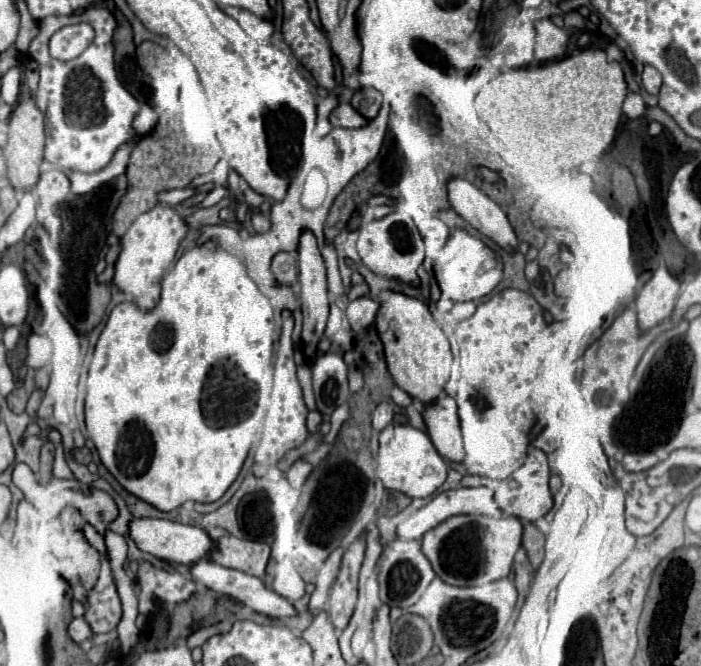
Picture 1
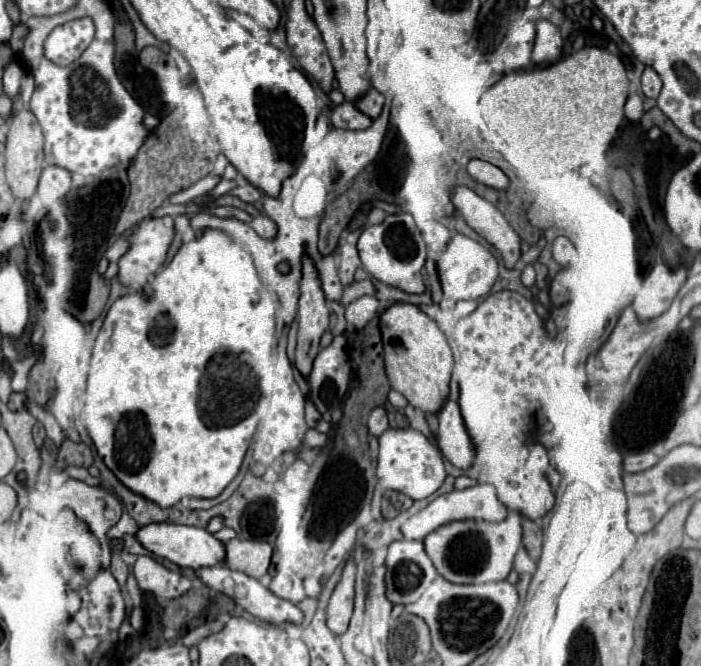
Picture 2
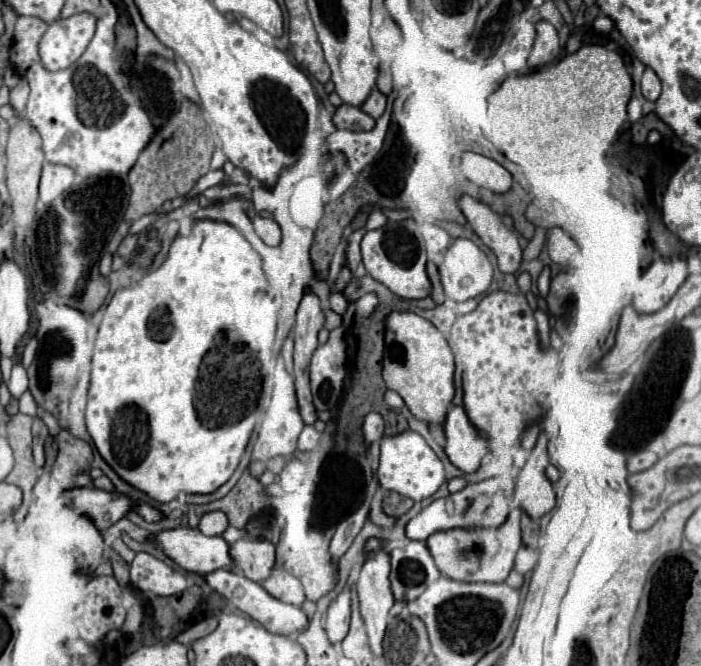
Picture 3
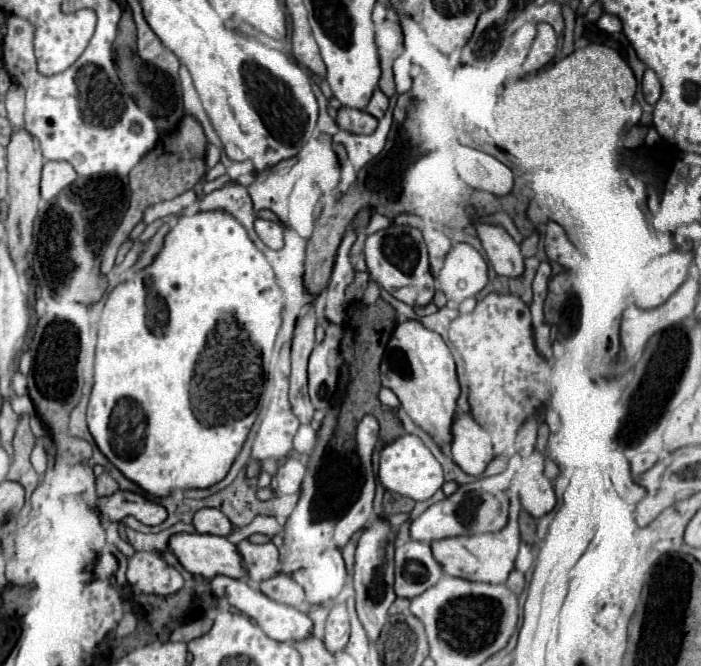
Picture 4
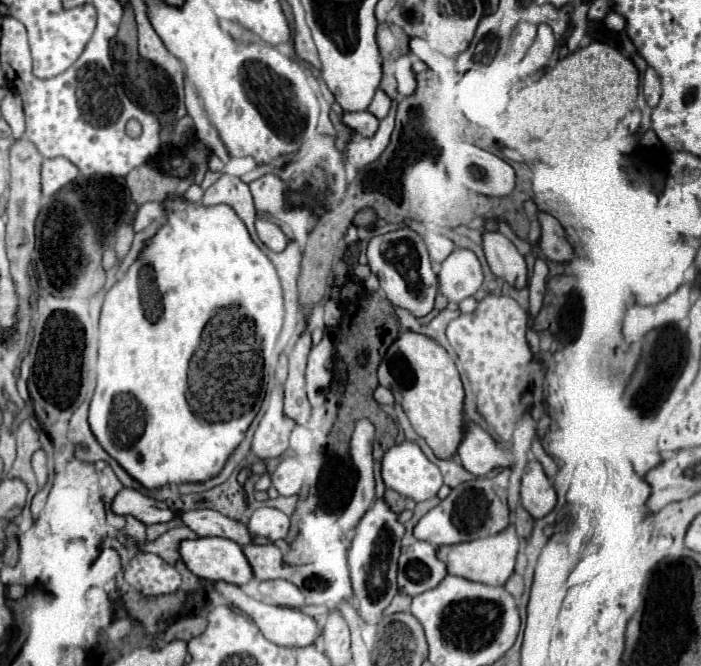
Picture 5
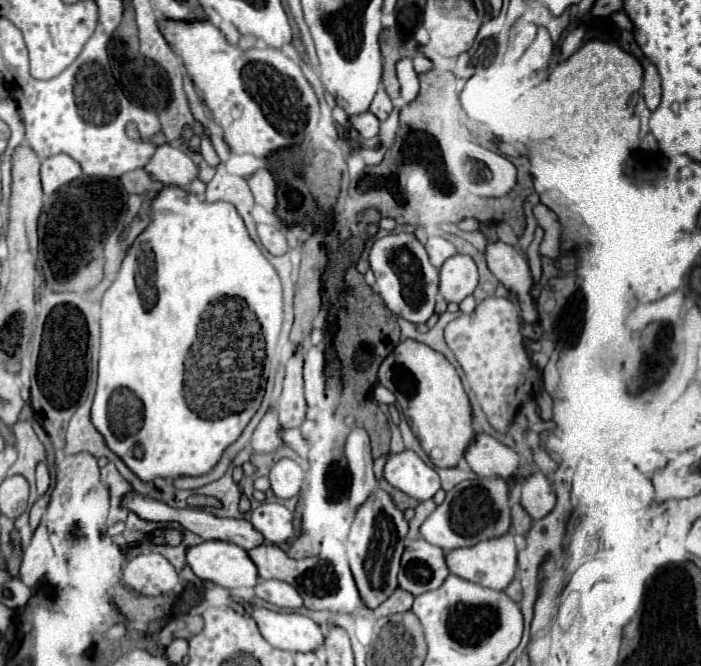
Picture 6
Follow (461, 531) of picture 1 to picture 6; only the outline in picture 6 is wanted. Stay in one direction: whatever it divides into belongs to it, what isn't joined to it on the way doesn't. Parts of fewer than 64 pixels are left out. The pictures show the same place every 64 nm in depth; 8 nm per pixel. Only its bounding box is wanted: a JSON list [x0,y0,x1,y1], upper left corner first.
[446,534,516,590]

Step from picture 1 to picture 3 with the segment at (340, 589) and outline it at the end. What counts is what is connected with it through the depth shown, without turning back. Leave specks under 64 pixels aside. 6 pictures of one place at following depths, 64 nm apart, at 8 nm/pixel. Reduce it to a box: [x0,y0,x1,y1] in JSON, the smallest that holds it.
[326,592,350,644]

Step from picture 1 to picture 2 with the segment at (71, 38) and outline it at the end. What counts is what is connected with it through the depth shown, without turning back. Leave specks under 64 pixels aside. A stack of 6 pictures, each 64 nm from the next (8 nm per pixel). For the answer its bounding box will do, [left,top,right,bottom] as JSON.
[44,18,94,66]

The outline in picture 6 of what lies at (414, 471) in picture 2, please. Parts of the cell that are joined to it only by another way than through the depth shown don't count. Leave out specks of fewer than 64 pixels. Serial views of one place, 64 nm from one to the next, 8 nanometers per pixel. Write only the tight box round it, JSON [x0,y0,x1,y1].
[384,450,440,502]

